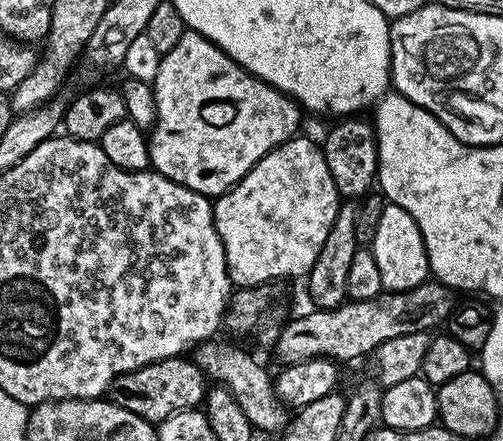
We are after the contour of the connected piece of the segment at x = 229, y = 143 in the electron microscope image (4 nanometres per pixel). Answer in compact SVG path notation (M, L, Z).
M185 30L182 41L170 49L170 53L160 56L158 65L158 77L151 84L154 101L156 102L157 115L156 123L153 124L148 135L148 158L151 166L159 175L165 175L168 179L180 183L191 191L197 191L200 195L215 197L224 194L238 182L238 180L252 168L254 164L266 153L273 151L278 145L285 143L287 139L293 138L300 127L301 108L296 100L289 95L283 95L278 89L274 89L269 83L263 83L257 75L251 75L242 65L238 65L225 51L218 45L214 45L206 37L202 37L196 31Z

